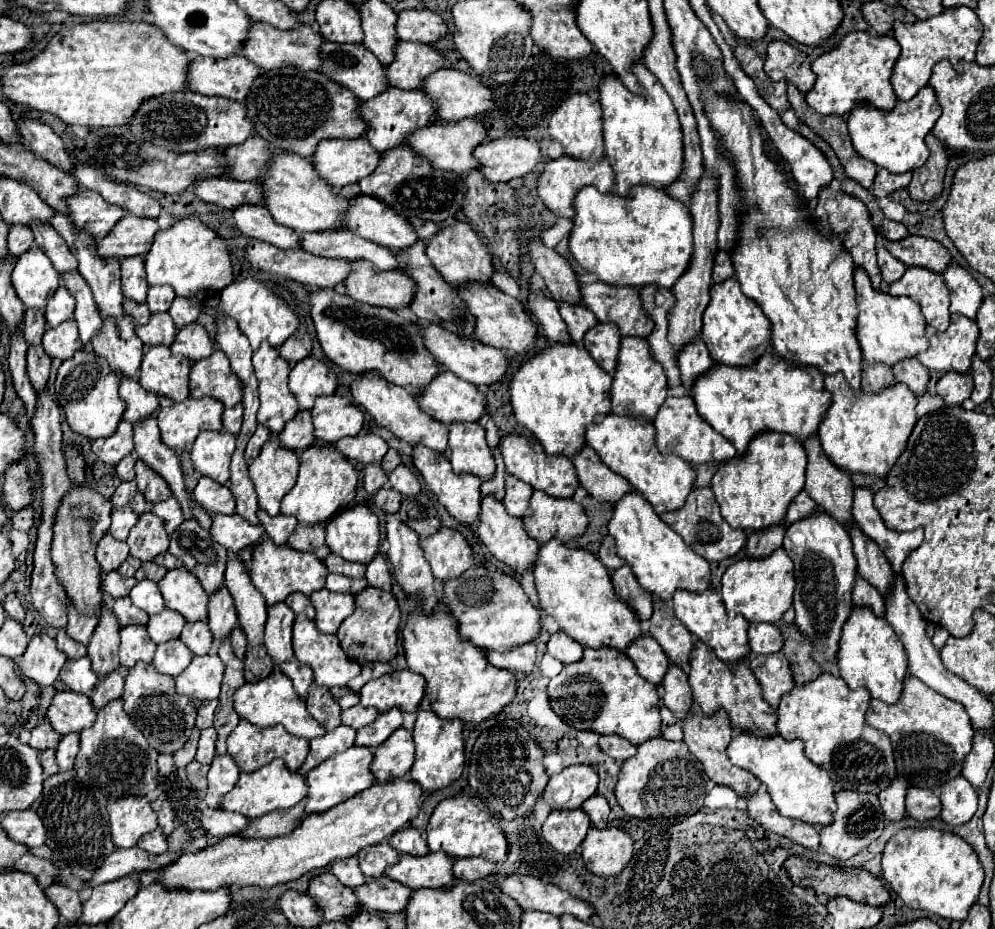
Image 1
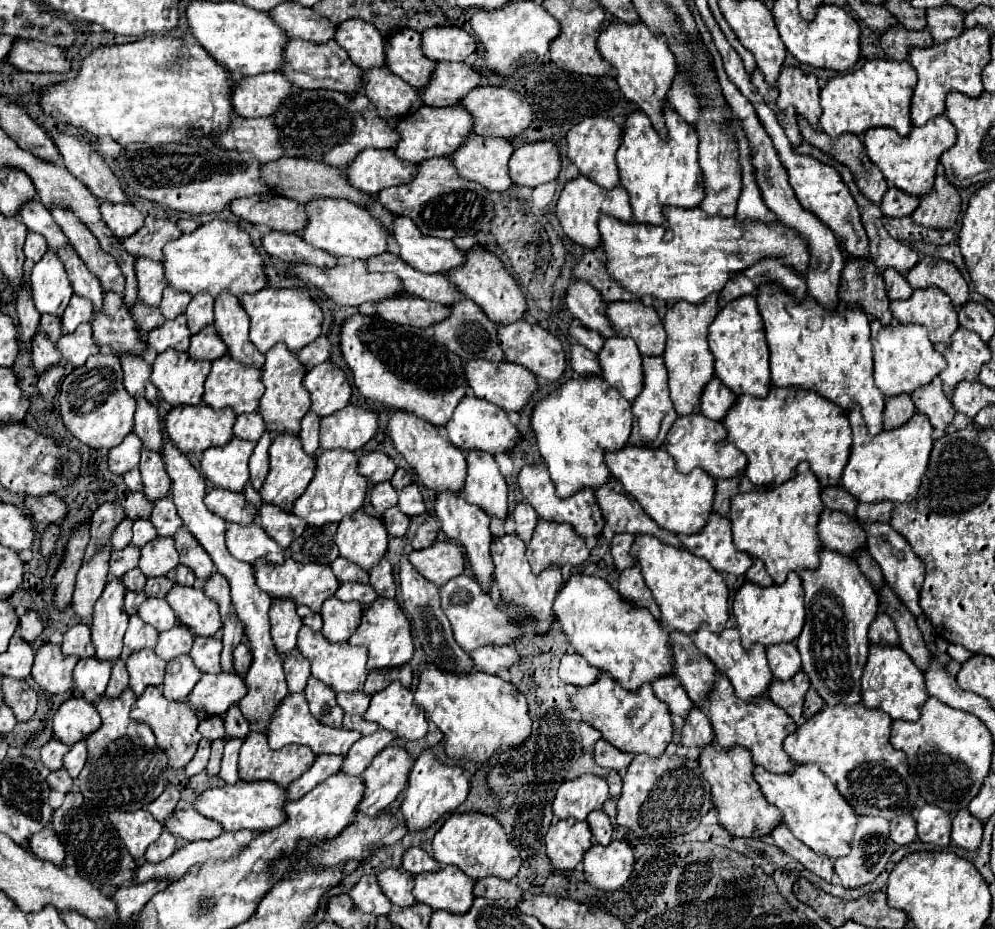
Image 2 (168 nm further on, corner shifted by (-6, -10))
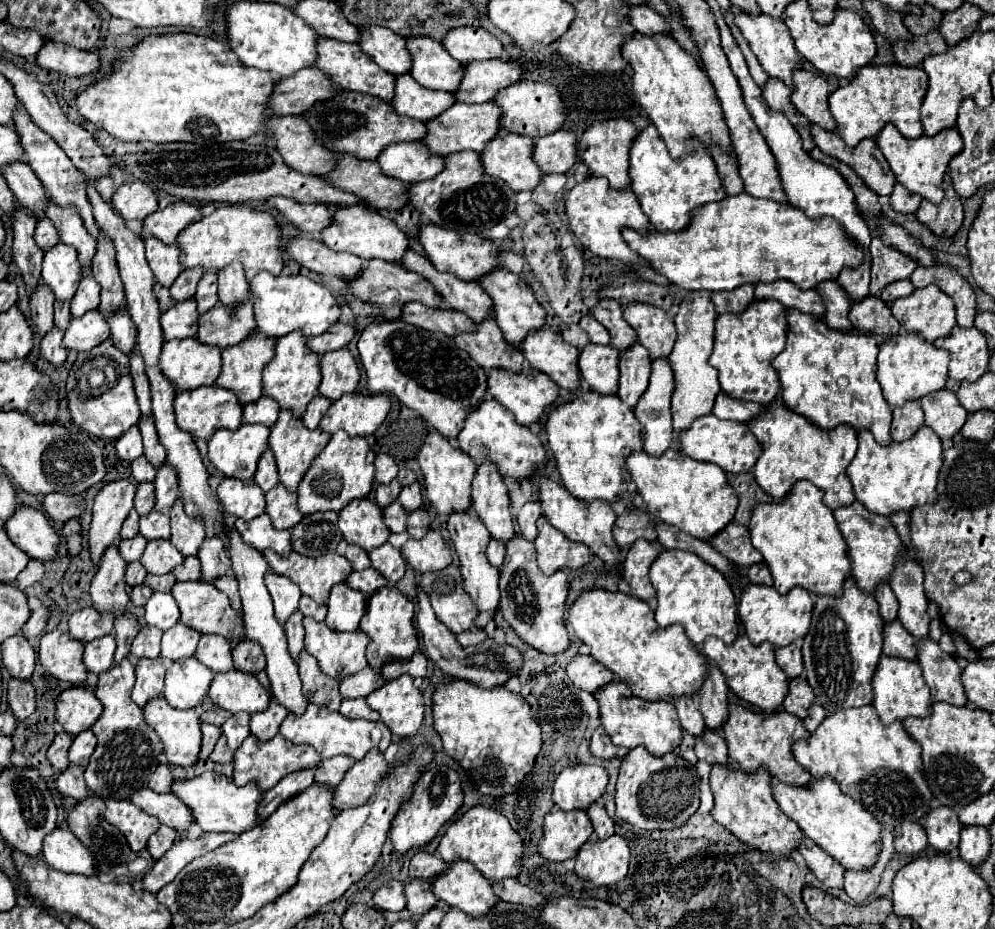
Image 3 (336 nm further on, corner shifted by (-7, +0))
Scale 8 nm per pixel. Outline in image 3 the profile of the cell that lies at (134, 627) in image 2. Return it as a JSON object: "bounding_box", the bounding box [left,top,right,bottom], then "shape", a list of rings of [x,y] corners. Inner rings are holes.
{"bounding_box":[131,625,161,659],"shape":[[[145,625],[141,627],[139,635],[133,639],[131,643],[131,657],[147,657],[147,659],[157,659],[159,657],[159,641],[161,641],[161,631],[151,627],[151,625]]]}

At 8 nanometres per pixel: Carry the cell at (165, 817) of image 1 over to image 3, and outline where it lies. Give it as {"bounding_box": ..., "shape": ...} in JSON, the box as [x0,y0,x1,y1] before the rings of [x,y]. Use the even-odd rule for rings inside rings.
{"bounding_box":[147,765,173,793],"shape":[[[159,765],[151,777],[147,779],[149,787],[157,793],[167,793],[171,791],[171,783],[173,783],[173,777],[171,777],[171,771],[169,771],[169,765]]]}

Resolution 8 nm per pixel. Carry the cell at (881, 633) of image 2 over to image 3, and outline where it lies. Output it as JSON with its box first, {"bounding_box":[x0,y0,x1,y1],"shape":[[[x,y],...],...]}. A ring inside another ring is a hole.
{"bounding_box":[883,621,915,661],"shape":[[[899,621],[885,625],[883,653],[889,657],[915,661],[915,639],[903,629],[903,625]]]}

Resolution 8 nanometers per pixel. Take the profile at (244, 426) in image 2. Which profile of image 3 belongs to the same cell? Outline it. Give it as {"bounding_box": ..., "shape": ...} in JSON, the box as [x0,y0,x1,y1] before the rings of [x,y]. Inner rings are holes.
{"bounding_box":[243,395,279,427],"shape":[[[261,395],[255,403],[243,407],[243,421],[245,423],[261,423],[265,427],[273,427],[279,415],[279,405],[271,401],[271,397]]]}

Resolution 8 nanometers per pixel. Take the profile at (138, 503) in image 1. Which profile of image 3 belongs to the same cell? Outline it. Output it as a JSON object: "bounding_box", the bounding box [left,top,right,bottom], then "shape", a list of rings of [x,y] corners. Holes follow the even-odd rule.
{"bounding_box":[135,483,155,515],"shape":[[[139,483],[137,495],[135,495],[135,511],[139,515],[151,513],[155,507],[155,487],[153,483]]]}

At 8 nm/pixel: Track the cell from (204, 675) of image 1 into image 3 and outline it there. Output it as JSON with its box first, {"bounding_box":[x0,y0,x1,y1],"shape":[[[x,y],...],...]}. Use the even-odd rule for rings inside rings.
{"bounding_box":[209,669,271,713],"shape":[[[237,669],[227,673],[215,673],[209,687],[209,697],[215,705],[227,709],[229,713],[259,713],[267,709],[271,695],[257,681],[255,675],[241,673]]]}

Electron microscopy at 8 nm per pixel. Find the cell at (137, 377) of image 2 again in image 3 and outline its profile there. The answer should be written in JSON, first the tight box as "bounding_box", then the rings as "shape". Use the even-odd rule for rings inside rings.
{"bounding_box":[107,309,137,355],"shape":[[[119,309],[119,313],[115,313],[115,317],[107,317],[107,319],[109,319],[111,337],[113,337],[115,347],[129,355],[137,343],[135,323],[131,321],[131,315],[127,313],[127,309]]]}

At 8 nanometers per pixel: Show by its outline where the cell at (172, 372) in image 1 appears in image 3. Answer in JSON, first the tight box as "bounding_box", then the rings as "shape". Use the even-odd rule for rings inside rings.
{"bounding_box":[159,339,221,391],"shape":[[[175,339],[175,341],[167,341],[161,353],[161,361],[159,361],[163,375],[179,389],[179,391],[187,391],[187,389],[197,389],[203,385],[213,385],[215,379],[221,373],[221,349],[213,347],[213,345],[205,345],[199,339]]]}

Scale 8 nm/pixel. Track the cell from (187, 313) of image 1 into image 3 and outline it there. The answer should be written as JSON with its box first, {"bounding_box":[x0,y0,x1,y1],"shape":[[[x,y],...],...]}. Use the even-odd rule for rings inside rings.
{"bounding_box":[195,271,217,315],"shape":[[[205,271],[203,279],[197,285],[195,301],[201,315],[207,313],[217,303],[217,273],[215,271]]]}

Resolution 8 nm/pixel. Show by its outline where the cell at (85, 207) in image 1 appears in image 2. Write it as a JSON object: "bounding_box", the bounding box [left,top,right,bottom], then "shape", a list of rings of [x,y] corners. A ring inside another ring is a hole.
{"bounding_box":[100,201,144,239],"shape":[[[104,201],[100,205],[102,219],[114,233],[114,237],[124,239],[132,233],[136,233],[144,225],[144,215],[134,205],[116,205],[110,201]]]}

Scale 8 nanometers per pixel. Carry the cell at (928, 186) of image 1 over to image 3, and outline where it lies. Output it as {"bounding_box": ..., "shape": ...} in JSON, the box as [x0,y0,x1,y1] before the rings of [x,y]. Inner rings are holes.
{"bounding_box":[917,183,963,237],"shape":[[[951,183],[945,187],[945,197],[939,205],[923,201],[917,219],[927,225],[937,237],[953,237],[963,225],[963,205]]]}

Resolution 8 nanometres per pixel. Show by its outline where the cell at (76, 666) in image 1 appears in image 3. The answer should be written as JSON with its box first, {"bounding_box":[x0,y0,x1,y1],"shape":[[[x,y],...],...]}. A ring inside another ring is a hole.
{"bounding_box":[83,633,115,673],"shape":[[[109,633],[107,637],[97,637],[95,641],[89,641],[85,645],[83,661],[91,673],[103,673],[113,665],[113,653],[115,653],[115,637]]]}

